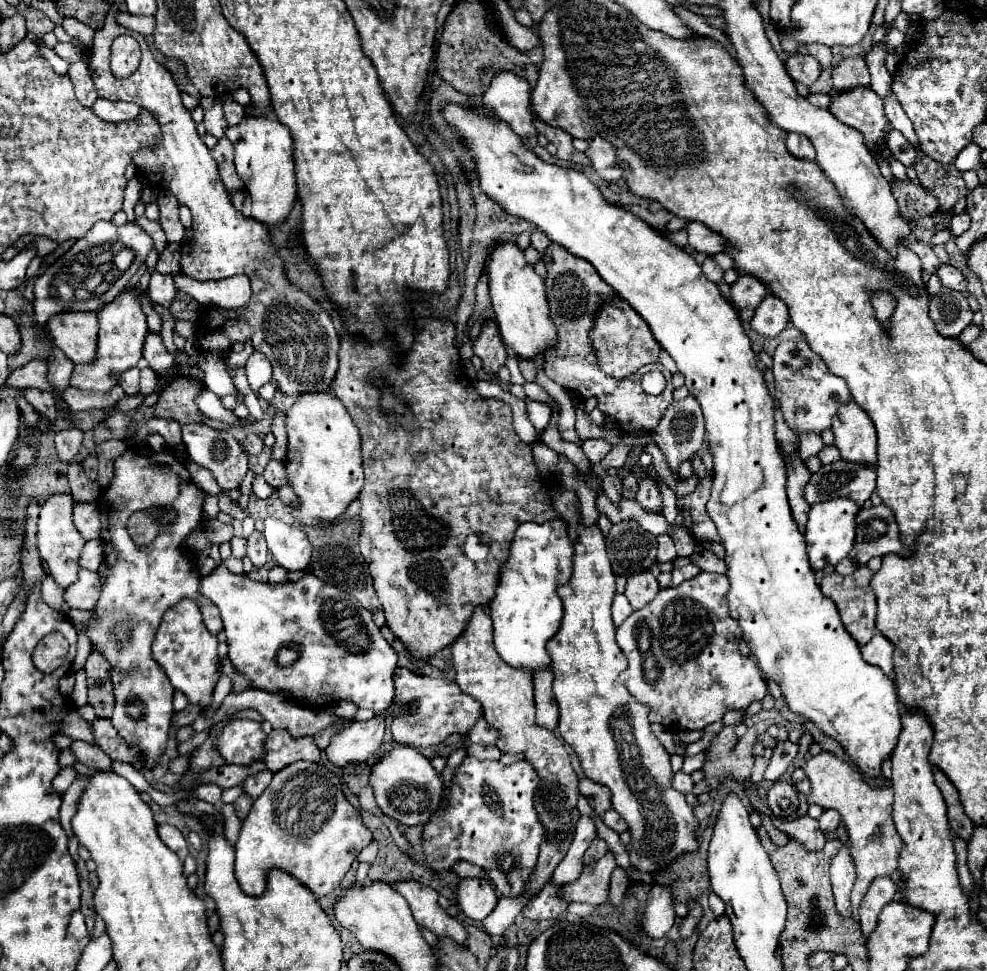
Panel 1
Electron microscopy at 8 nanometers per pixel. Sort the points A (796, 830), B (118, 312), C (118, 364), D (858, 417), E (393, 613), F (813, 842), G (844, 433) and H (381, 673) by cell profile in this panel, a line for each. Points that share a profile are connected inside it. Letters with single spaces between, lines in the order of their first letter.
A F
B C
D G
E
H

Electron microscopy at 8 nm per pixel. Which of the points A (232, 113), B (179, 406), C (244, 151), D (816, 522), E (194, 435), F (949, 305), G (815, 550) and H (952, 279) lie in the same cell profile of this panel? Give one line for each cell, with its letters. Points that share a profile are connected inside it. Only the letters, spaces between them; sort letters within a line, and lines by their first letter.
A
B
C
D G
E
F
H

